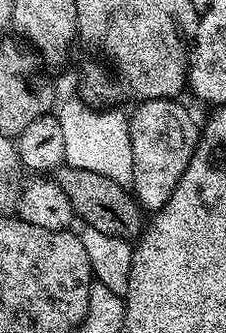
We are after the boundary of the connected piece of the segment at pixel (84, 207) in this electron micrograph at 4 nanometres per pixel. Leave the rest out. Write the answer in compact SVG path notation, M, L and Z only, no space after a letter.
M63 165L57 171L56 181L71 201L75 219L83 218L81 221L85 225L96 228L99 232L108 232L108 236L134 240L141 235L144 229L144 210L127 187L116 184L115 181L108 180L99 173L67 165Z

